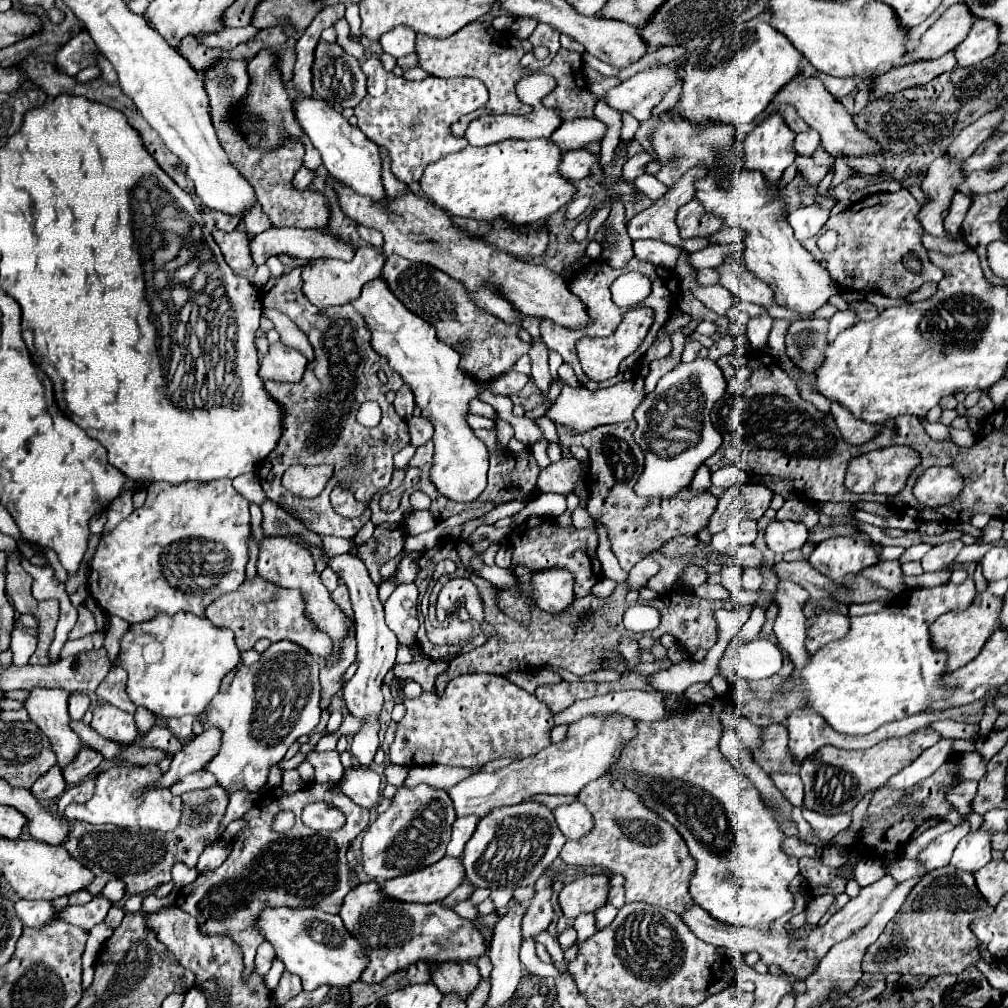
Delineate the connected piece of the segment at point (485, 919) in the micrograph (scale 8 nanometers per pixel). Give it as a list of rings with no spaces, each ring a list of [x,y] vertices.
[[[494,911],[494,913],[490,913],[490,915],[482,915],[482,913],[478,913],[478,917],[476,917],[476,921],[474,921],[474,927],[484,935],[484,939],[490,943],[492,941],[492,931],[494,931],[494,927],[496,927],[496,923],[502,919],[502,915],[498,913],[498,911]]]

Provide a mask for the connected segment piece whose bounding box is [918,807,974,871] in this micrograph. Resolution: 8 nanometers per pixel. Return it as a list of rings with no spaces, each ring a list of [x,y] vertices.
[[[970,807],[968,813],[964,813],[960,819],[960,825],[956,825],[952,831],[936,837],[924,851],[918,853],[918,859],[926,865],[926,871],[932,871],[932,869],[938,869],[938,867],[944,867],[950,863],[950,857],[952,857],[952,851],[954,847],[958,845],[958,841],[970,833],[970,823],[968,823],[968,817],[974,813],[974,809]]]

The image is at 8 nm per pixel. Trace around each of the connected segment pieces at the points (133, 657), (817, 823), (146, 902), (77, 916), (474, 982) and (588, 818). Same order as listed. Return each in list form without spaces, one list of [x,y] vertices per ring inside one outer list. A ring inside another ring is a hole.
[[[176,613],[176,617],[164,617],[164,615],[156,615],[152,621],[146,621],[146,623],[140,623],[140,625],[130,625],[130,629],[126,631],[126,635],[122,637],[122,645],[120,645],[120,659],[122,659],[122,667],[128,671],[128,695],[130,699],[136,703],[136,705],[142,705],[146,709],[150,709],[152,713],[156,715],[162,715],[162,717],[182,717],[182,715],[200,715],[212,701],[212,697],[218,693],[218,687],[220,687],[220,681],[222,677],[232,669],[236,667],[236,663],[240,661],[240,649],[236,647],[236,641],[234,641],[234,633],[230,629],[224,629],[224,627],[216,627],[212,625],[206,617],[196,617],[192,613]]]
[[[802,807],[802,815],[804,819],[814,827],[818,841],[808,841],[808,843],[816,843],[818,847],[828,845],[828,841],[838,833],[844,831],[850,823],[852,823],[852,813],[842,813],[842,815],[822,815],[816,811],[810,811],[806,807]]]
[[[150,893],[150,895],[146,895],[144,899],[142,899],[142,913],[152,913],[152,911],[156,911],[156,909],[162,909],[162,907],[166,907],[166,905],[172,905],[174,903],[174,895],[170,893],[168,897],[164,897],[164,899],[158,899],[154,893]]]
[[[94,897],[90,903],[82,905],[82,907],[64,907],[58,911],[58,919],[64,919],[66,923],[72,923],[80,929],[86,929],[90,931],[92,927],[96,927],[98,923],[104,921],[108,909],[112,907],[112,901],[106,899],[106,897]]]
[[[444,961],[432,977],[444,995],[454,993],[460,999],[468,999],[476,991],[480,979],[478,967],[472,961]]]
[[[580,801],[558,805],[552,813],[554,813],[556,821],[558,821],[560,831],[568,839],[582,837],[592,829],[592,813]]]

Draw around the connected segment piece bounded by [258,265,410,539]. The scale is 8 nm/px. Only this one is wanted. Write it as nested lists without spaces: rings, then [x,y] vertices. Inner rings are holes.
[[[304,265],[294,267],[290,273],[282,277],[270,277],[270,281],[260,289],[262,305],[266,309],[276,309],[286,313],[308,337],[314,347],[316,361],[312,363],[312,373],[320,383],[318,393],[302,393],[302,395],[276,395],[276,381],[266,381],[266,391],[284,407],[288,413],[284,415],[284,433],[280,437],[280,445],[268,455],[270,471],[258,473],[260,485],[266,491],[268,499],[292,507],[304,519],[306,527],[316,531],[318,535],[336,535],[350,539],[354,537],[364,523],[370,521],[370,509],[366,509],[356,519],[346,519],[334,513],[330,507],[330,491],[344,481],[352,483],[354,497],[362,503],[370,503],[374,493],[384,489],[392,477],[392,457],[402,447],[410,443],[408,425],[406,421],[394,411],[394,407],[386,401],[386,393],[390,389],[398,389],[404,381],[398,373],[388,367],[388,361],[372,351],[370,347],[370,329],[366,327],[364,319],[352,305],[338,305],[328,309],[316,309],[306,295],[302,293],[302,269]],[[378,371],[388,375],[388,385],[378,381]],[[364,401],[376,401],[382,407],[382,421],[378,427],[368,429],[356,423],[356,411]],[[290,465],[330,465],[334,469],[334,477],[330,479],[328,487],[322,491],[318,499],[300,499],[292,497],[280,483],[284,471]]]

